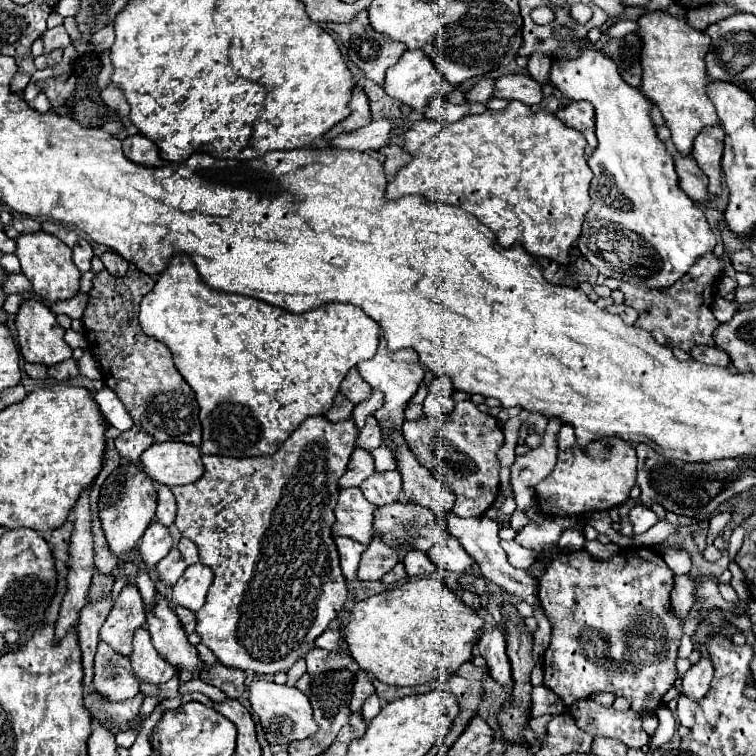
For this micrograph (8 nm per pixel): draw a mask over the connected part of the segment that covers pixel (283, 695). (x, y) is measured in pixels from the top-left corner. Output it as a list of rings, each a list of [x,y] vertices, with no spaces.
[[[263,679],[251,681],[249,701],[265,729],[267,741],[271,745],[287,745],[291,741],[305,739],[305,737],[317,733],[317,723],[313,719],[313,707],[309,703],[309,697],[303,691],[299,691],[297,687],[277,685],[273,681],[263,681]]]

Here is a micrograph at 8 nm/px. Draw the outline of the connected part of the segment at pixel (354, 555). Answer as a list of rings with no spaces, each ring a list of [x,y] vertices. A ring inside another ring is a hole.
[[[335,537],[335,545],[339,549],[339,557],[341,557],[341,569],[347,581],[357,581],[357,565],[359,565],[359,557],[365,551],[365,545],[347,539],[347,537]]]

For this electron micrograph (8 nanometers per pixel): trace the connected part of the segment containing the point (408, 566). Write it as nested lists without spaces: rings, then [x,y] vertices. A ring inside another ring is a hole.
[[[411,549],[403,555],[403,565],[405,565],[405,571],[411,579],[413,577],[427,577],[435,571],[435,565],[433,565],[433,561],[429,561],[429,555],[423,551],[415,551],[415,549]]]

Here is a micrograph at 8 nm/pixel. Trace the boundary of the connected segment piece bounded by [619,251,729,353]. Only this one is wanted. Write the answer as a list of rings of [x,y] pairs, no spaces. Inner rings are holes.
[[[715,251],[699,257],[695,265],[679,279],[673,287],[665,289],[649,289],[649,287],[629,287],[629,283],[621,283],[619,289],[625,293],[625,305],[633,307],[639,313],[635,327],[645,329],[659,345],[665,347],[681,347],[683,351],[691,351],[695,345],[715,345],[713,331],[719,325],[715,315],[711,313],[711,305],[717,293],[717,281],[723,277],[729,259],[717,255]]]

